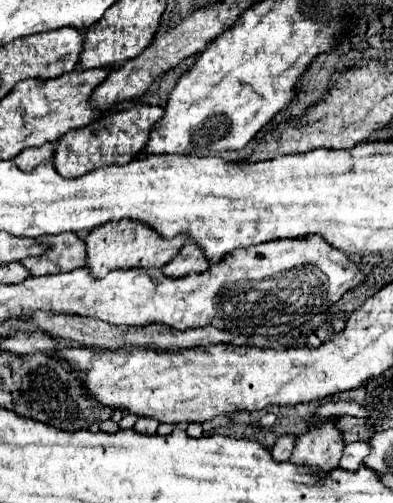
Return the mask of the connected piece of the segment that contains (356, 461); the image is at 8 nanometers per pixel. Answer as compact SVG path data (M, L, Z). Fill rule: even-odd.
M364 440L346 444L346 446L344 446L344 454L342 454L342 458L340 458L340 466L342 466L344 470L356 472L356 470L362 466L364 458L368 456L368 452L370 452L370 444L364 442Z

